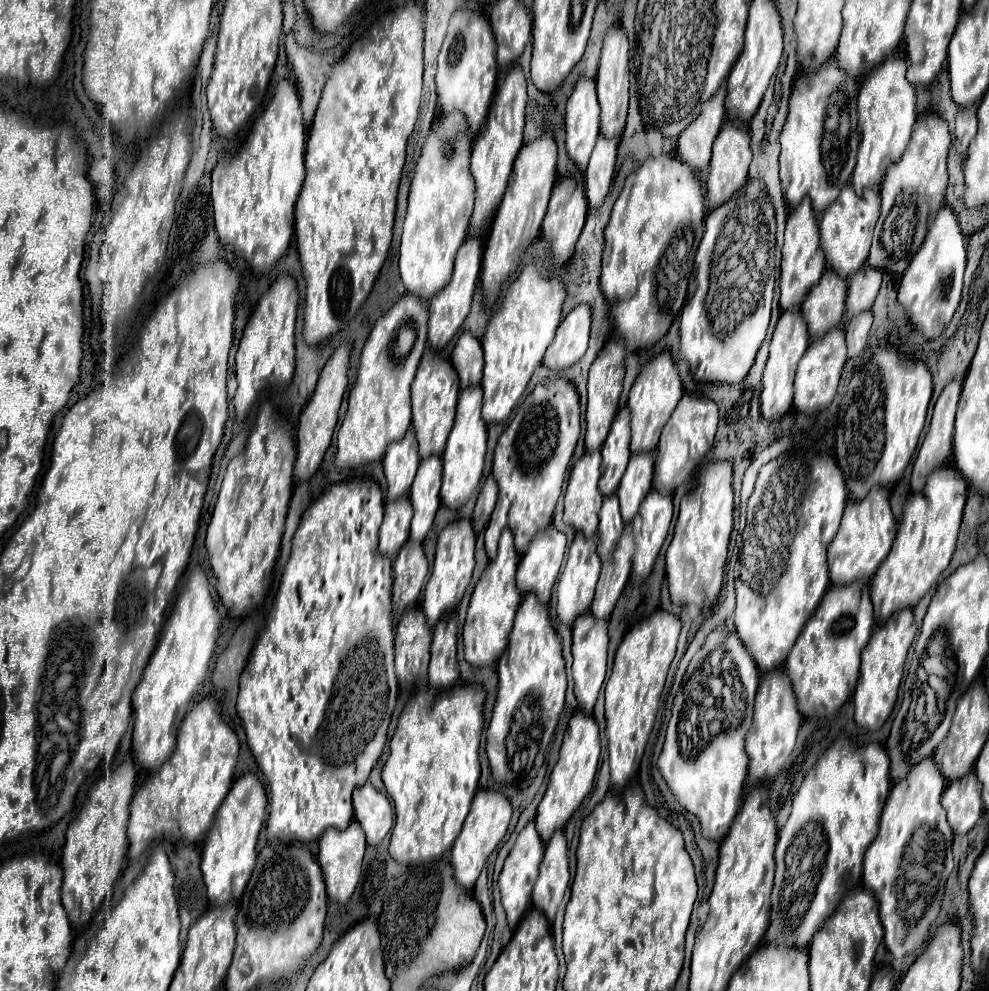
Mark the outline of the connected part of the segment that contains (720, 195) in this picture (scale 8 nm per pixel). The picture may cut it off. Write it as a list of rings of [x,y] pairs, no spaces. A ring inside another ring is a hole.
[[[736,121],[724,123],[720,133],[718,133],[718,137],[716,137],[716,141],[714,141],[710,171],[708,171],[708,179],[706,179],[708,209],[720,207],[738,189],[742,189],[742,185],[748,179],[748,165],[750,165],[750,161],[752,161],[752,151],[750,151],[750,133],[748,133],[746,125],[736,125]]]

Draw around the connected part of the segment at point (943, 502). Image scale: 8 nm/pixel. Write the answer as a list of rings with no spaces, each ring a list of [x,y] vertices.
[[[944,467],[936,469],[936,473],[928,477],[924,493],[912,495],[906,501],[892,551],[882,561],[872,579],[872,603],[878,621],[888,621],[888,617],[892,617],[894,613],[906,607],[914,607],[948,567],[956,547],[966,495],[968,485],[960,477],[960,473],[956,473],[956,469],[952,467]]]

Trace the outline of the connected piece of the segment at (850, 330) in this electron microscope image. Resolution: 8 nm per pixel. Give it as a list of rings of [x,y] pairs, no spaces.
[[[862,313],[852,321],[852,325],[846,325],[846,343],[848,343],[848,359],[856,359],[868,345],[872,327],[872,313]]]

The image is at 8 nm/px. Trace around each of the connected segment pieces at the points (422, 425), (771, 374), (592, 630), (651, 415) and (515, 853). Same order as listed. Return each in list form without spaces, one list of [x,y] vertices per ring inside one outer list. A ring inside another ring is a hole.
[[[426,351],[420,361],[416,379],[412,383],[412,425],[418,439],[418,453],[422,459],[444,453],[446,439],[454,425],[458,393],[460,393],[460,381],[458,373],[452,369],[452,363],[432,351]]]
[[[786,309],[774,329],[772,341],[770,341],[770,357],[764,369],[762,377],[762,417],[766,421],[776,421],[784,417],[792,409],[792,397],[794,397],[794,373],[798,367],[798,361],[802,359],[804,351],[808,349],[808,333],[804,329],[804,319],[800,317],[798,309]]]
[[[590,613],[582,615],[576,619],[572,627],[572,655],[574,655],[574,665],[572,665],[572,677],[574,677],[574,693],[578,699],[580,709],[586,715],[592,715],[594,703],[598,699],[600,687],[606,677],[606,651],[608,651],[608,623],[606,621],[596,621]]]
[[[668,351],[656,355],[652,361],[648,361],[642,367],[640,375],[636,377],[636,381],[632,385],[630,397],[628,397],[628,409],[632,415],[632,441],[630,441],[632,453],[644,453],[644,451],[652,451],[658,447],[660,431],[666,425],[666,421],[670,419],[670,415],[676,409],[682,395],[684,395],[682,381],[680,381],[678,369]]]
[[[530,821],[522,833],[518,835],[516,839],[516,845],[512,847],[506,863],[504,863],[504,869],[500,873],[500,879],[498,879],[498,887],[500,887],[500,893],[502,893],[502,905],[504,905],[504,911],[508,915],[508,925],[510,929],[514,931],[516,925],[520,923],[520,919],[524,917],[524,913],[528,911],[528,903],[530,903],[530,893],[532,893],[532,887],[538,879],[538,867],[542,863],[542,855],[544,855],[544,845],[542,845],[542,839],[534,827],[534,821]]]

